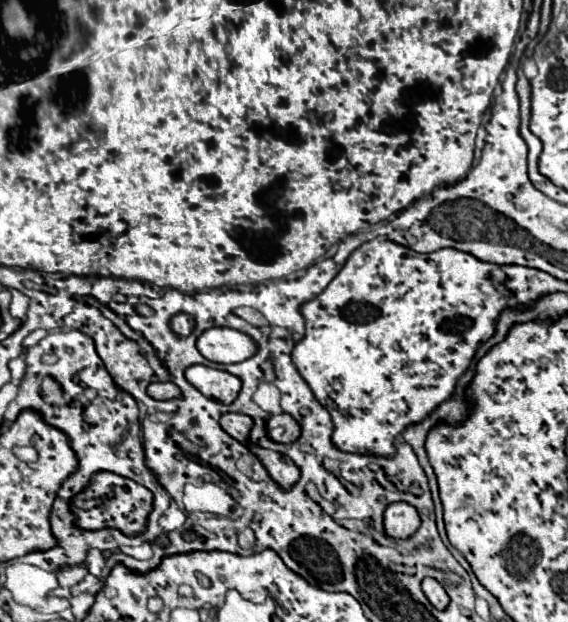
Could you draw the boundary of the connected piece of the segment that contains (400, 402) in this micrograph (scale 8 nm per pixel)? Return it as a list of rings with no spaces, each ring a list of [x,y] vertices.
[[[372,239],[364,245],[360,245],[344,263],[344,267],[340,269],[340,273],[328,283],[328,287],[316,295],[314,299],[302,303],[300,313],[306,321],[306,333],[304,337],[294,345],[292,349],[292,361],[296,365],[296,369],[300,371],[300,375],[304,377],[304,381],[310,385],[316,401],[326,407],[326,411],[332,417],[334,423],[334,433],[332,433],[332,443],[336,449],[346,451],[346,453],[362,453],[362,455],[380,455],[380,457],[392,457],[396,453],[396,437],[402,435],[410,425],[416,425],[420,421],[424,421],[432,411],[438,409],[438,405],[446,399],[450,399],[454,395],[456,389],[456,381],[462,377],[462,373],[470,367],[476,351],[480,349],[480,345],[490,339],[496,331],[496,319],[500,317],[500,313],[508,307],[504,297],[492,287],[488,273],[494,269],[496,265],[484,263],[480,259],[476,259],[470,253],[458,251],[458,249],[438,249],[434,253],[422,255],[412,251],[410,247],[402,247],[400,243],[394,243],[390,239]]]

